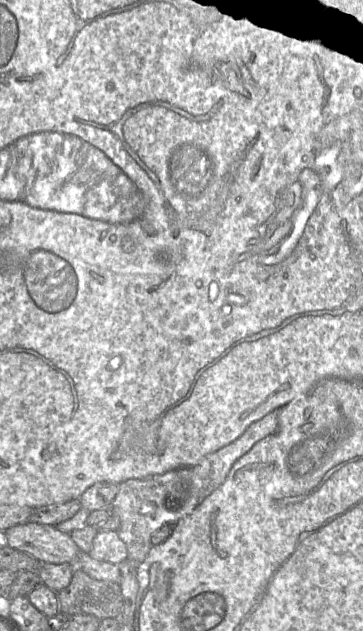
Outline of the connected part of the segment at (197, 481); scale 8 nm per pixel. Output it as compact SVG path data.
M280 409L274 410L252 423L240 437L205 456L196 465L122 482L112 505L114 514L119 517L118 534L126 544L127 559L137 564L142 563L152 547L151 536L158 529L167 524L174 525L189 515L225 481L232 466L240 457L246 454L257 442L277 431L279 411Z

